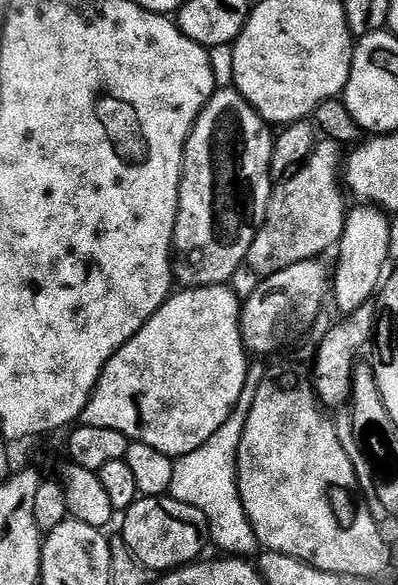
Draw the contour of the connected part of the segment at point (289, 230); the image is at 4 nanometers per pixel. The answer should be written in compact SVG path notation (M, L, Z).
M317 142L312 149L312 154L303 162L299 170L283 180L273 190L272 199L268 202L266 218L257 230L256 240L246 260L247 266L252 266L252 271L258 275L257 277L281 273L282 270L289 269L292 265L298 265L299 262L319 260L321 257L327 256L326 253L331 247L333 250L339 244L340 238L344 236L344 222L348 220L348 211L346 206L344 207L346 191L342 186L342 155L340 159L340 151L342 151L342 147L337 142Z

